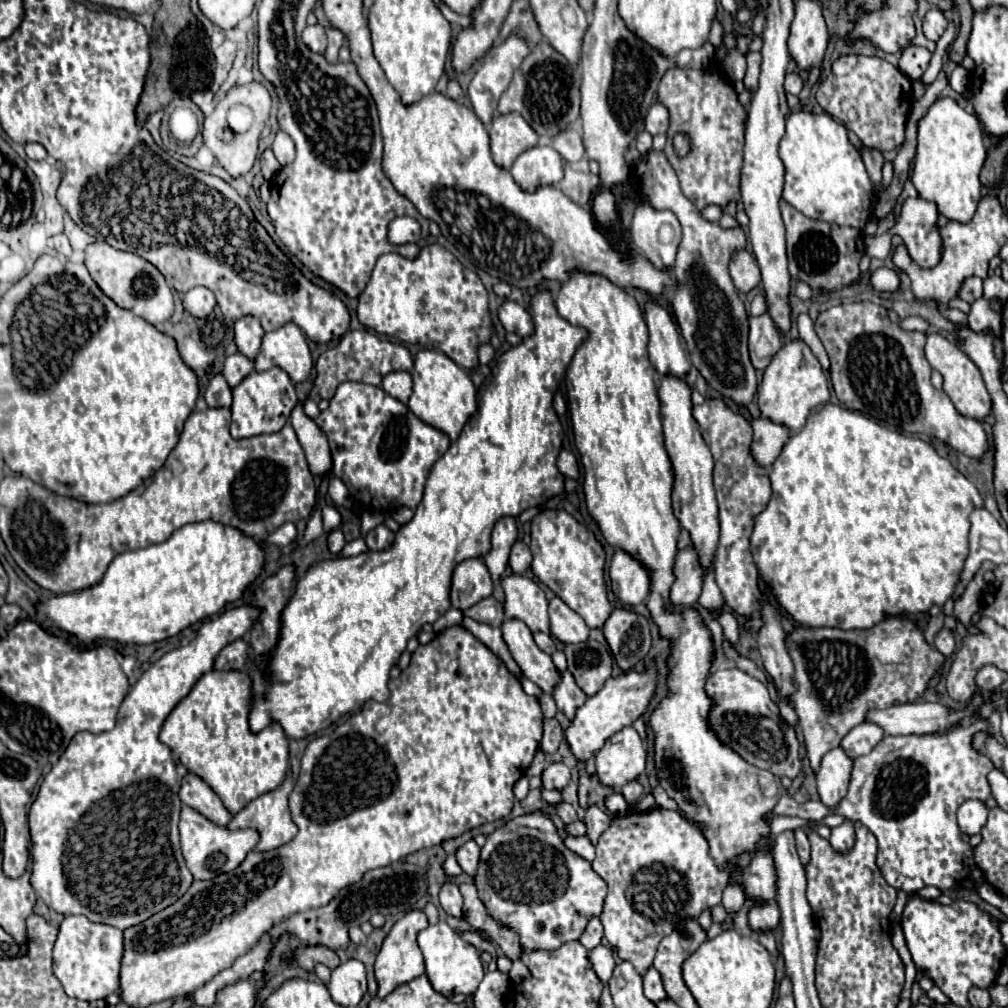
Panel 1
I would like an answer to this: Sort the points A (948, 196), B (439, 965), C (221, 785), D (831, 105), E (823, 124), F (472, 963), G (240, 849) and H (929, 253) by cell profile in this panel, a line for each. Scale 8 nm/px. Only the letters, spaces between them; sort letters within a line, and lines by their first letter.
A
B F
C
D
E
G
H

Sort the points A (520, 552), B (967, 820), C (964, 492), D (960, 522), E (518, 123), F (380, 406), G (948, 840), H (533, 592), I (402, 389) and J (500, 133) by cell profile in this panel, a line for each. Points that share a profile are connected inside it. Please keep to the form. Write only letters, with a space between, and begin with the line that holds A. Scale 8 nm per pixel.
A
B
C D
E J
F
G
H
I

